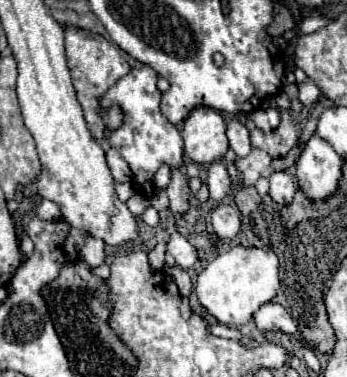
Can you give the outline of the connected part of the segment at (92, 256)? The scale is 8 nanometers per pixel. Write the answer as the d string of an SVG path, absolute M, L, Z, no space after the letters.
M88 238L82 244L80 260L86 262L88 266L92 266L92 268L104 264L104 242L102 240L96 240L96 238Z

